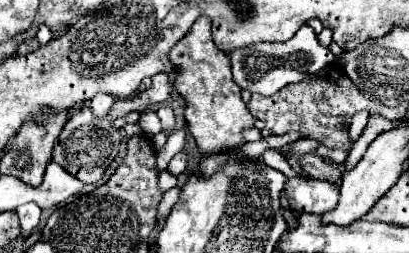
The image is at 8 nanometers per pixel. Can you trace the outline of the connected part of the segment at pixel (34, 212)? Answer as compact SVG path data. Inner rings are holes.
M33 203L29 205L21 205L17 209L17 215L19 215L19 221L21 221L21 237L27 237L37 225L39 225L39 217L41 217L41 209Z

